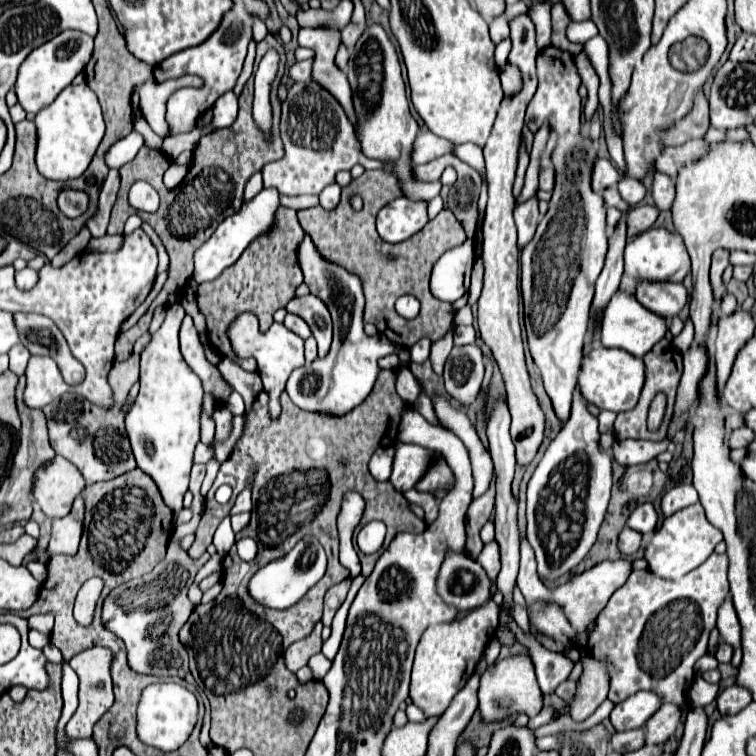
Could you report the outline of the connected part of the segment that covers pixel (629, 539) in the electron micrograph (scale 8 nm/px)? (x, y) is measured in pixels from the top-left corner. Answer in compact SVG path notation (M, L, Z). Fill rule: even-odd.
M624 528L618 536L618 550L624 554L624 556L632 556L640 550L642 546L642 534L636 534L636 530L630 530L630 528Z

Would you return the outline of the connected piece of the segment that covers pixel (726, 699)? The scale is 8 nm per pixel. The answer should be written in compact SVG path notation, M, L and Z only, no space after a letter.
M734 684L734 686L726 688L726 690L716 698L716 702L718 702L720 714L722 714L722 716L728 716L728 714L736 714L736 712L740 712L744 706L748 706L748 704L752 702L752 694L750 694L748 688Z

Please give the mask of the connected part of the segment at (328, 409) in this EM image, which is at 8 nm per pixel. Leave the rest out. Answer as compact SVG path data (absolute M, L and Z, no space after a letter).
M306 236L300 244L300 266L304 272L304 282L308 284L310 292L318 296L330 310L334 320L334 342L324 358L316 358L312 364L296 368L288 382L286 392L290 400L308 412L320 412L326 416L344 416L350 410L354 410L358 404L366 400L370 394L380 366L378 360L390 352L398 352L400 348L392 344L386 336L366 336L364 334L364 294L362 294L362 282L356 278L356 274L348 274L342 266L324 262L320 254L316 254L316 248L312 246L312 240Z

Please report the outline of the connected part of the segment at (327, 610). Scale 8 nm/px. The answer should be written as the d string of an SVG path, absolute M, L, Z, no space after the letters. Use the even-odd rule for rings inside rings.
M346 578L344 582L332 586L332 588L326 592L324 597L324 616L322 616L322 624L324 624L324 626L330 626L336 610L338 610L340 604L344 602L348 590L350 590L350 578Z

